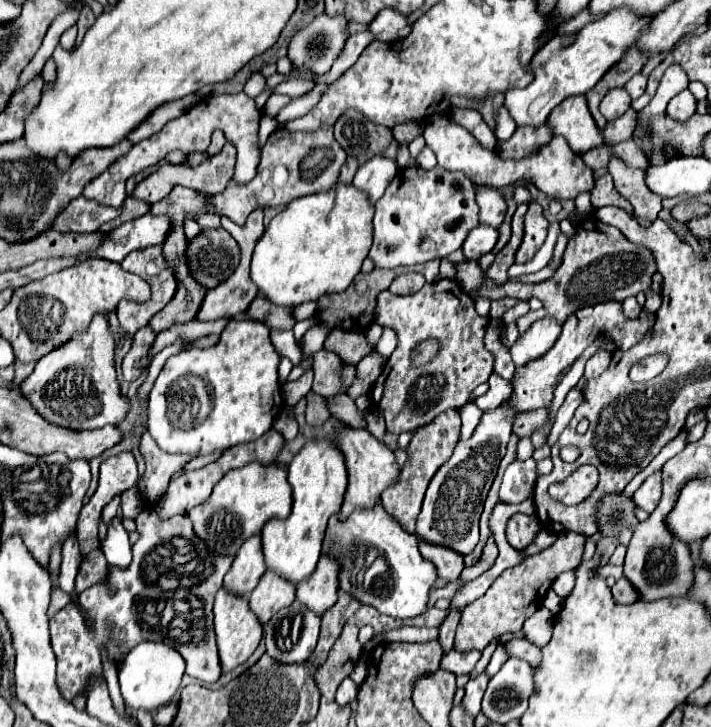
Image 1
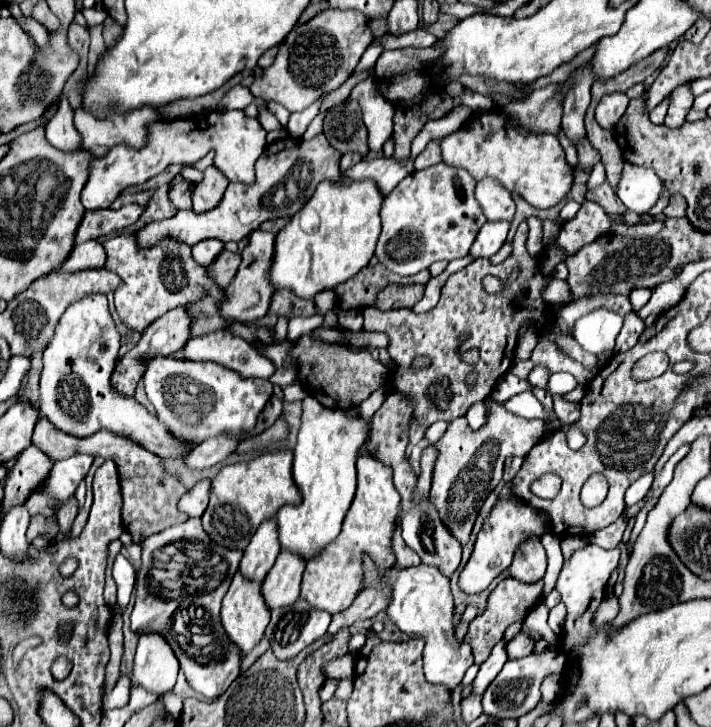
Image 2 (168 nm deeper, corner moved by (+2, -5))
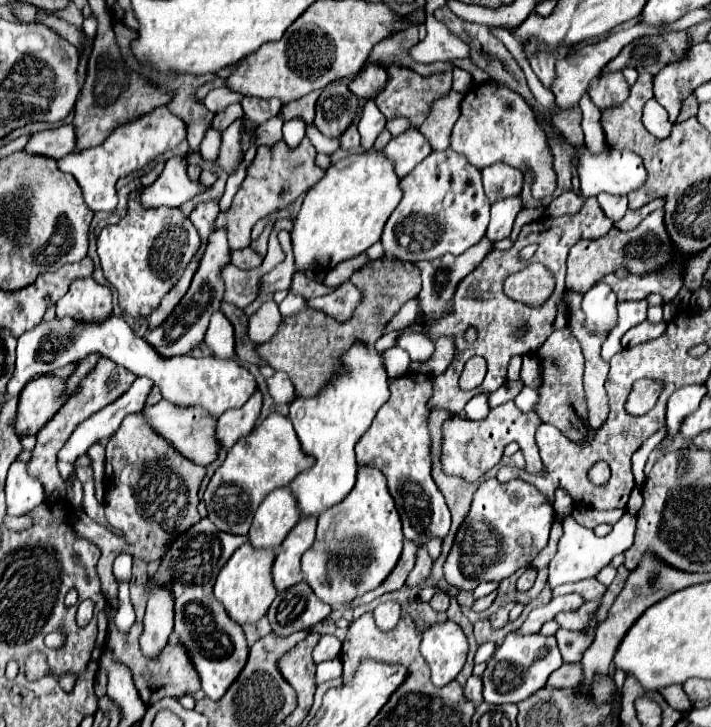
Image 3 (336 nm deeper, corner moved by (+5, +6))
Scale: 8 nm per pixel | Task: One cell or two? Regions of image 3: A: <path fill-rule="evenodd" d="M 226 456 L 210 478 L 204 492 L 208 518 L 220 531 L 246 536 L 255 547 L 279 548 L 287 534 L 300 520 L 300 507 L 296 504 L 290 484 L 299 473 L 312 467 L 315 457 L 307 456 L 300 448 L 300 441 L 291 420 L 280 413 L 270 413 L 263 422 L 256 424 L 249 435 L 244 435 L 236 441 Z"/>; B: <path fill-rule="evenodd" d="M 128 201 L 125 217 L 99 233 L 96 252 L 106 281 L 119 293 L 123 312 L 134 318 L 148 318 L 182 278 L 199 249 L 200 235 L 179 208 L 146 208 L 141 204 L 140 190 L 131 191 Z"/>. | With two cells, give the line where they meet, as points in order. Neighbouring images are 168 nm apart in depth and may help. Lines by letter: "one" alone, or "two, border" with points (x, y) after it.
A: two, border (289, 486), (278, 486), (258, 505), (246, 536)
B: one

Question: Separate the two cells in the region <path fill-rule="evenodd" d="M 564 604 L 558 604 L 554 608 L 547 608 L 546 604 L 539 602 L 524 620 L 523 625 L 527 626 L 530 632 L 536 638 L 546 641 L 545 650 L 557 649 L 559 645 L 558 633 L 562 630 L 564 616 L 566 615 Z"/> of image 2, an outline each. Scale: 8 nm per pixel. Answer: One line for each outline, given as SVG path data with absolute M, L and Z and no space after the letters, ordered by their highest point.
M539 602L526 615L523 625L527 626L528 632L533 636L546 641L548 646L546 646L545 650L557 649L559 645L558 634L550 628L547 623L547 618L549 618L549 608L543 602Z
M558 604L558 606L549 609L549 618L547 618L547 623L557 634L562 630L563 622L565 622L564 616L567 616L566 610L564 604Z

